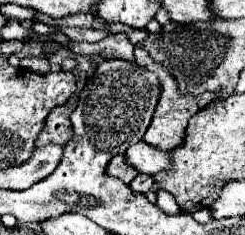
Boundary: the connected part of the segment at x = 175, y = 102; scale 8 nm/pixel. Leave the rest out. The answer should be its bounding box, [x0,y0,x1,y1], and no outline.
[136,47,216,149]

